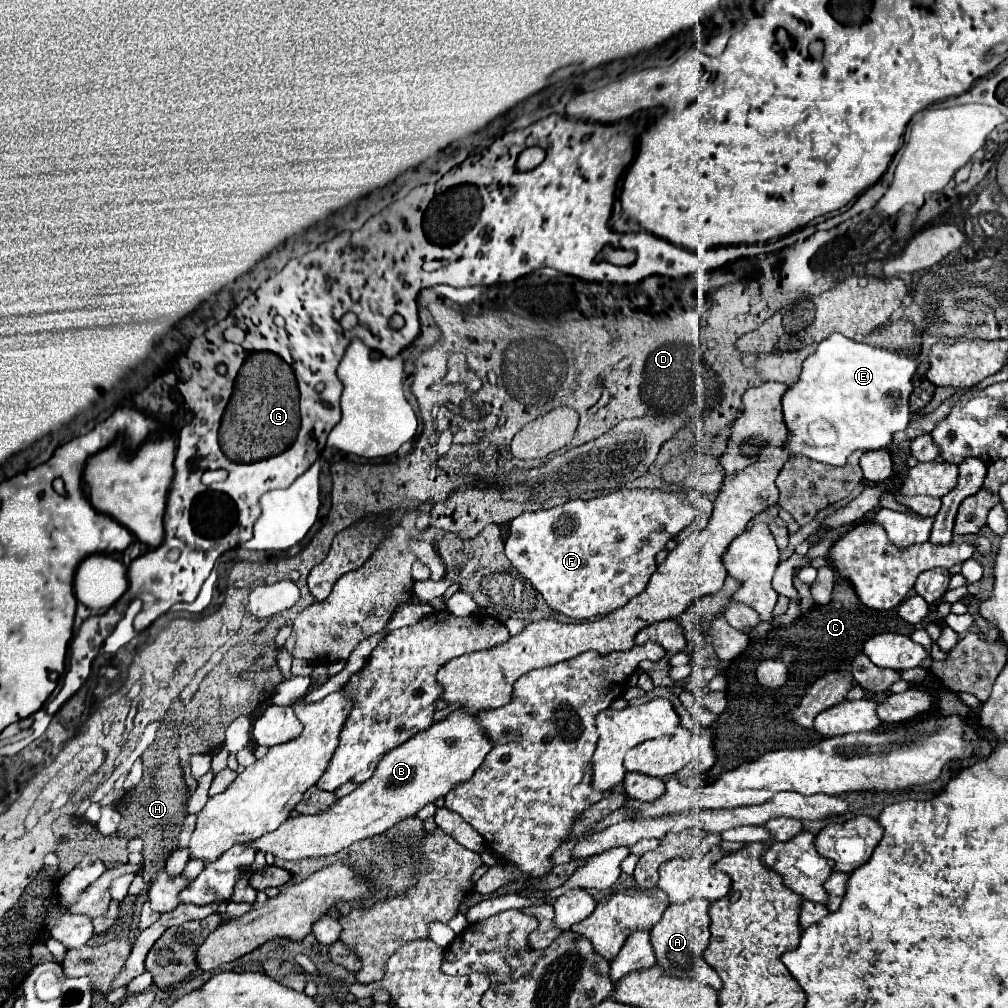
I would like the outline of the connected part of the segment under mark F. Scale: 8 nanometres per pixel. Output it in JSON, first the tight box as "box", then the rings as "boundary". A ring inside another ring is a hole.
{"box":[505,488,697,620],"boundary":[[[639,488],[617,490],[591,500],[573,500],[551,510],[523,512],[511,522],[505,554],[511,564],[531,580],[553,610],[575,620],[587,620],[605,616],[641,594],[657,568],[655,556],[695,518],[697,510],[683,492]]]}

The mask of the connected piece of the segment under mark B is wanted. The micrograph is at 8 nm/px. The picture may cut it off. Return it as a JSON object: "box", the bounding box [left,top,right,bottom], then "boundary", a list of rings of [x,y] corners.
{"box":[251,712,493,860],"boundary":[[[451,712],[443,722],[415,734],[405,744],[393,748],[379,760],[371,780],[359,784],[351,794],[339,798],[321,814],[299,814],[287,818],[275,832],[251,842],[257,852],[271,852],[283,860],[301,860],[309,856],[329,856],[351,846],[357,840],[383,834],[397,822],[415,816],[425,804],[445,798],[451,788],[467,782],[481,766],[493,742],[483,734],[477,718],[469,712]]]}

